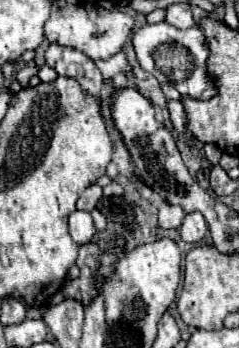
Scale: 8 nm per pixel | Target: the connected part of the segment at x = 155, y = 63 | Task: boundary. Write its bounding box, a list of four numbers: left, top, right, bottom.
[131,21,215,99]

